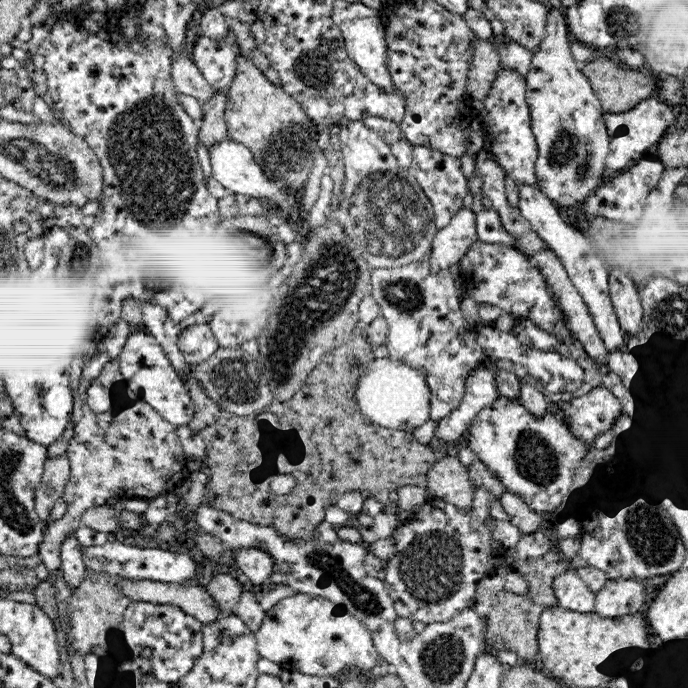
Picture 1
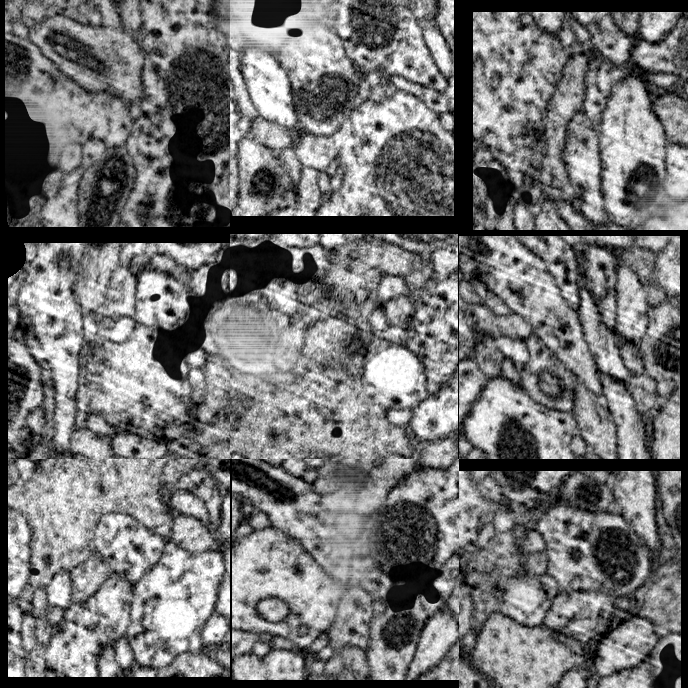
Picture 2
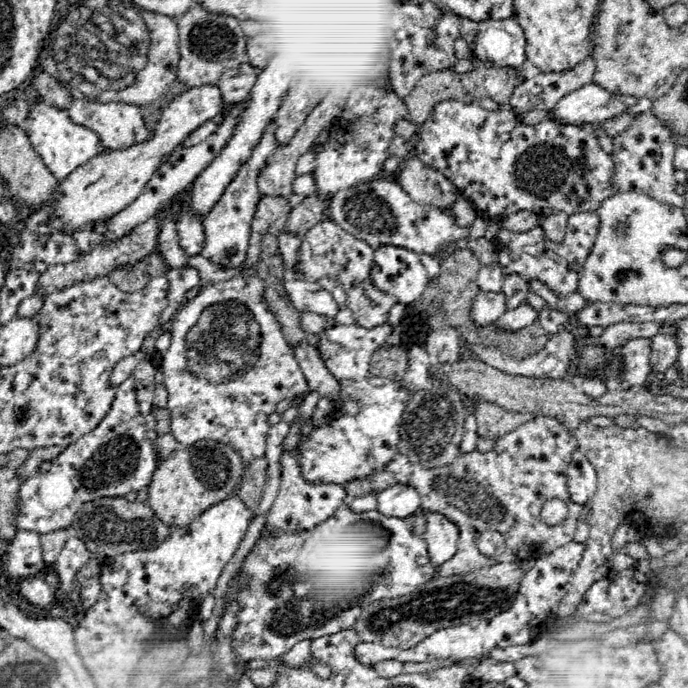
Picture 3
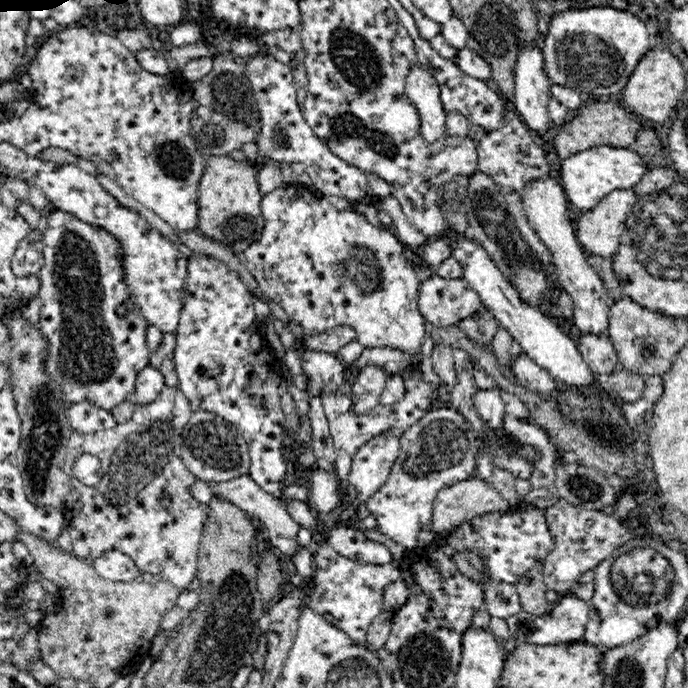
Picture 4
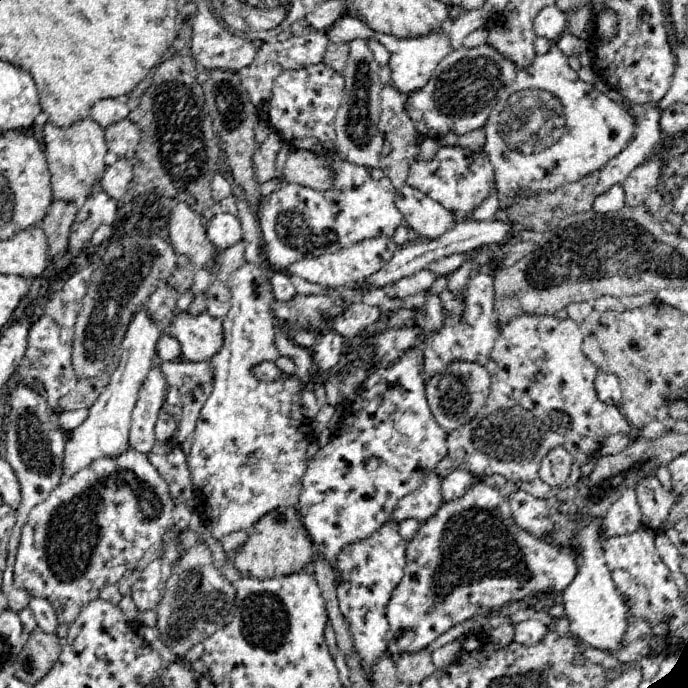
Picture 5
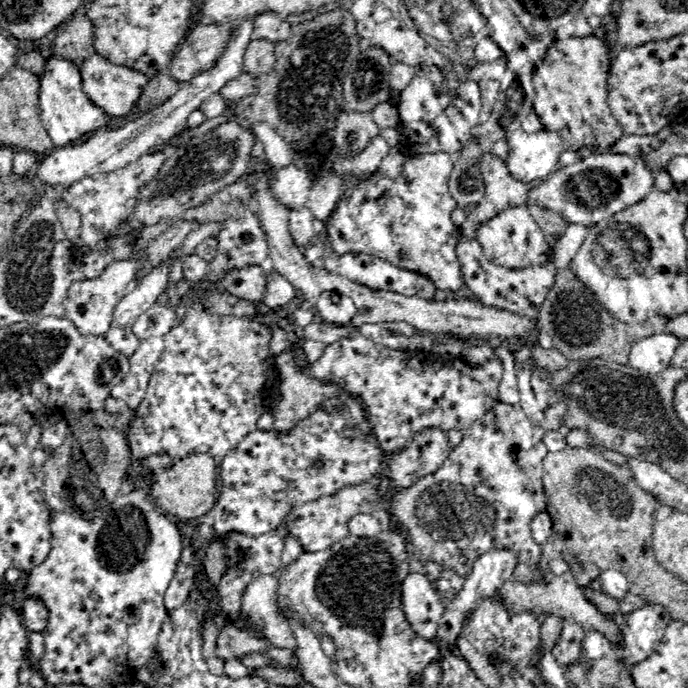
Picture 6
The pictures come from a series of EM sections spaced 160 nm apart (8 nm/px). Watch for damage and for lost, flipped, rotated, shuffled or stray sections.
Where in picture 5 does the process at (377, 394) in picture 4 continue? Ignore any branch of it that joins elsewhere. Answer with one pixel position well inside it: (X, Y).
(355, 317)

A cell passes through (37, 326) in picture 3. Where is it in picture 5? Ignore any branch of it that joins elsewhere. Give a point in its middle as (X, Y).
(103, 433)

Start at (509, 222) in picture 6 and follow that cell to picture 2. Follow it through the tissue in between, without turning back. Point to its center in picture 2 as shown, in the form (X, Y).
(293, 507)

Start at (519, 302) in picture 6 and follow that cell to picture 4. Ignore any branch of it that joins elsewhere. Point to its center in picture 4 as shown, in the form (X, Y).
(350, 542)

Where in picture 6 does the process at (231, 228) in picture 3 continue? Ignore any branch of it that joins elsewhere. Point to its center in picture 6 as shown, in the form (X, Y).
(249, 284)

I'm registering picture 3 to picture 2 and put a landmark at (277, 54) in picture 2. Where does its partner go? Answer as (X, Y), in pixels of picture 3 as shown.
(192, 528)

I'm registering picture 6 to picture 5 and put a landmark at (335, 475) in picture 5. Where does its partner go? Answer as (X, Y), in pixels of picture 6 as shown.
(268, 451)

